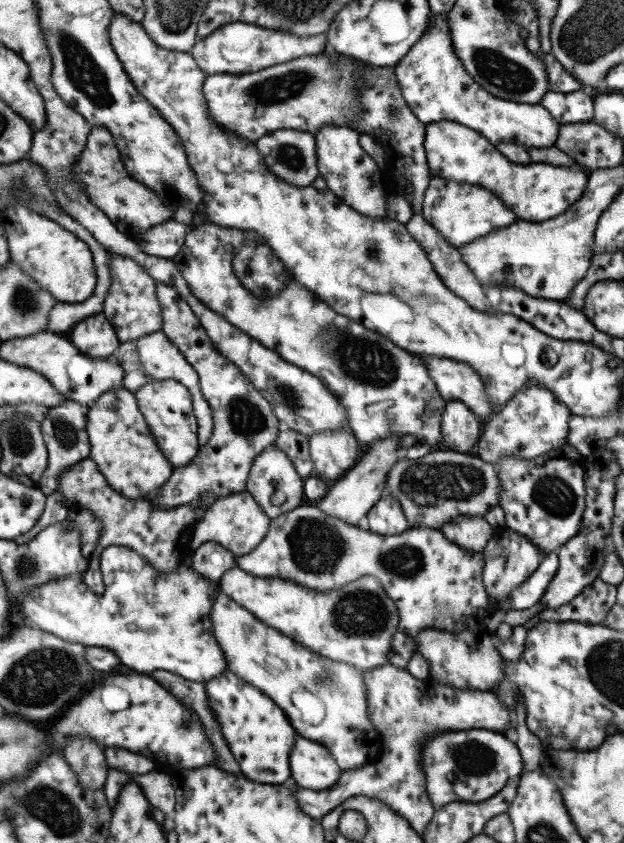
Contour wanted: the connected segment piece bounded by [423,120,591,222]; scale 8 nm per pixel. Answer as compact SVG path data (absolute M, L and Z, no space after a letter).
M440 120L425 125L423 150L426 166L430 174L436 174L439 178L453 180L455 182L465 182L470 185L477 185L492 191L505 206L511 208L511 212L516 218L527 220L527 222L541 222L543 218L549 220L558 214L564 213L583 192L587 174L591 170L581 168L579 163L573 162L575 166L563 168L563 166L549 166L549 164L516 164L510 162L503 156L486 138L481 134L467 128L466 126L446 120Z

